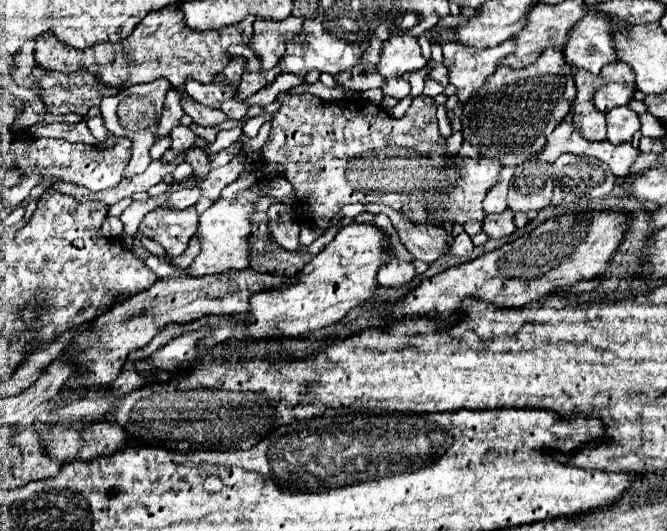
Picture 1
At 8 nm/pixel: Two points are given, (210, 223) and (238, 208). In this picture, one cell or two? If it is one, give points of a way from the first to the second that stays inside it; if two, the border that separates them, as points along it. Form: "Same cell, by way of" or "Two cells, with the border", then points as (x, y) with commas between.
Same cell, by way of (208, 220)

